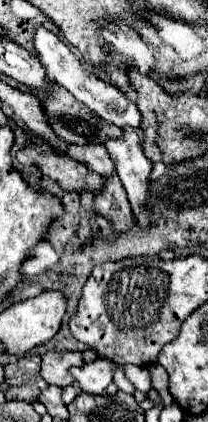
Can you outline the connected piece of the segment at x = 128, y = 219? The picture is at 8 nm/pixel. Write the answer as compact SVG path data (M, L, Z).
M111 173L105 179L105 185L101 187L101 191L95 193L93 209L105 219L109 219L115 231L127 231L135 225L135 219L127 201L127 193L123 191L123 185L119 183L117 173Z

